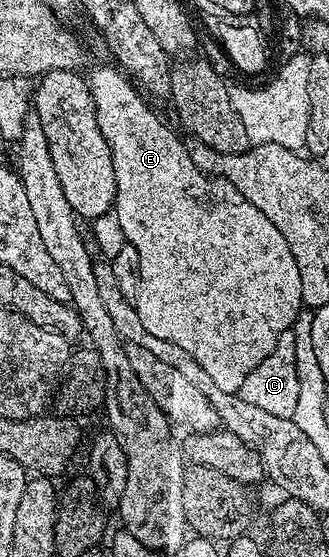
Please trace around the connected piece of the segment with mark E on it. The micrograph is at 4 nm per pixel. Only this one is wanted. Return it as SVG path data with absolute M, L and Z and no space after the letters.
M104 64L96 68L92 73L87 73L88 89L94 98L94 110L98 118L98 126L102 130L102 136L108 140L110 154L114 162L114 180L116 182L116 203L114 211L118 214L118 222L122 222L122 230L127 243L138 250L138 266L140 267L140 285L138 286L138 298L134 302L138 310L138 318L146 331L154 334L154 338L163 338L166 342L174 342L180 349L186 350L198 366L203 366L206 375L227 392L239 393L242 382L246 382L254 366L274 350L278 338L282 338L284 332L289 331L296 322L296 315L302 310L304 299L302 298L302 278L298 274L298 262L294 262L294 254L290 254L290 246L286 238L282 238L282 230L254 206L245 196L232 185L229 180L222 180L218 176L209 174L198 163L195 155L187 148L162 121L156 117L156 112L140 97L141 89L119 67Z

